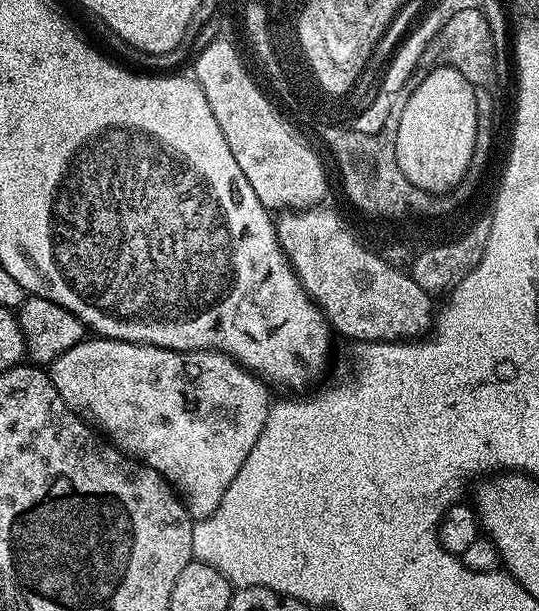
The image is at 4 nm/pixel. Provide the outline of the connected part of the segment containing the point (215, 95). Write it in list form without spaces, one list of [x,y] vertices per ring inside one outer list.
[[[219,37],[212,39],[199,53],[192,75],[204,89],[208,103],[212,105],[216,123],[220,125],[228,141],[228,147],[236,157],[236,163],[240,165],[240,169],[244,169],[248,183],[252,185],[252,189],[256,189],[256,195],[268,209],[305,209],[319,206],[326,195],[326,171],[322,168],[321,157],[310,148],[309,141],[270,104],[271,96],[267,92],[255,89],[250,79],[246,78],[247,70],[240,61],[236,43],[222,41]]]

